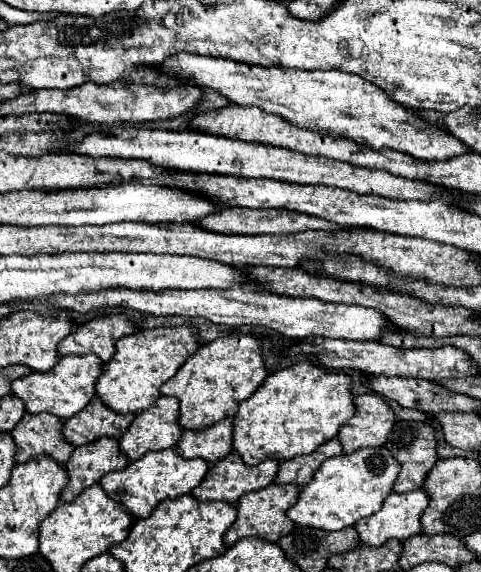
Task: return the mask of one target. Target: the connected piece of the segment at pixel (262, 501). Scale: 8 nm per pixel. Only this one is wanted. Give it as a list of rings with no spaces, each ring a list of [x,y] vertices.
[[[270,484],[262,490],[244,494],[236,506],[238,518],[224,534],[224,544],[232,546],[234,542],[238,542],[242,538],[262,538],[266,542],[278,542],[282,536],[286,536],[294,528],[294,524],[290,524],[290,520],[286,518],[286,510],[290,506],[294,506],[296,500],[298,500],[298,488],[294,488],[292,484],[288,484],[288,486]]]

